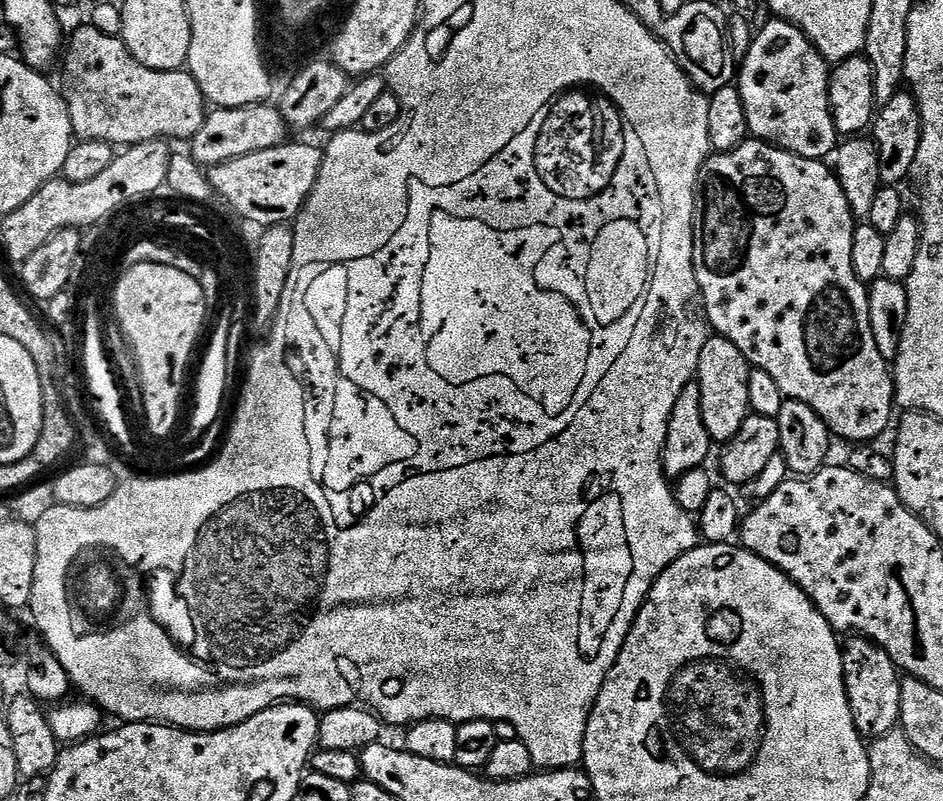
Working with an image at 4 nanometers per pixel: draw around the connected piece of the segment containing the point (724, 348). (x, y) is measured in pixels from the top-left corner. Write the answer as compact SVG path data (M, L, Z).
M719 334L709 335L705 339L702 354L698 358L695 379L700 385L703 418L713 441L727 442L730 438L734 438L734 434L738 434L738 426L742 426L744 419L750 415L749 371L749 362L738 344Z

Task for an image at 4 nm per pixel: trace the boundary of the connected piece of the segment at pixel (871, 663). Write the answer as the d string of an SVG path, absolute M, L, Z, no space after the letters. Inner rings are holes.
M861 634L845 639L843 695L848 708L856 719L856 728L861 737L879 738L893 731L900 723L900 681L901 673L885 648Z

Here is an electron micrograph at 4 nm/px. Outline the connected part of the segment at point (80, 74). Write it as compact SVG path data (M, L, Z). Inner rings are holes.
M91 26L78 29L72 41L67 41L67 48L62 95L77 137L131 146L168 136L188 142L202 130L206 101L191 72L163 72L142 66L120 36L102 34L102 30Z

